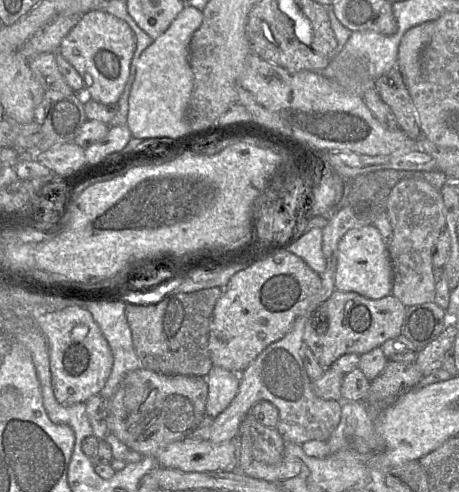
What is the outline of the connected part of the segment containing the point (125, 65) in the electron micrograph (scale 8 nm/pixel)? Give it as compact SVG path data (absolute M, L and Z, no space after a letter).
M101 9L82 15L77 24L62 40L58 53L75 67L82 76L82 97L102 104L117 103L130 75L137 38L130 26L122 19Z

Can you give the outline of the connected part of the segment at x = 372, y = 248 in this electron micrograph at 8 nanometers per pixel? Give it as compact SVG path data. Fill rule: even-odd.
M373 225L348 230L337 248L334 276L335 290L356 292L370 299L381 299L392 293L393 269L387 241Z

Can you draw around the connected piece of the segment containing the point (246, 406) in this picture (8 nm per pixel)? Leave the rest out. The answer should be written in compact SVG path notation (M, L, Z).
M305 315L298 317L295 320L294 324L292 325L291 329L284 335L284 337L282 337L281 339L268 345L256 357L256 359L240 374L240 386L239 386L239 389L238 389L238 392L237 392L235 398L222 413L220 413L218 416L214 417L214 421L213 421L213 424L211 426L210 433L209 433L209 438L202 439L202 440L209 440L214 443L235 440L238 437L240 423L246 417L246 415L250 412L251 408L260 401L268 401L268 402L272 403L278 409L279 422L278 422L276 429L282 434L282 436L284 437L284 439L286 441L290 441L290 442L297 443L299 445L303 445L305 442L308 442L310 440L327 441L331 437L331 435L333 434L333 432L335 431L335 429L338 427L338 425L341 422L342 404L341 404L341 401L325 400L325 399L318 397L313 390L313 386L312 386L313 380L310 379L310 377L308 376L306 369L304 367L304 363L303 363L302 357L301 357L301 348L304 345L304 339L303 339L304 329L305 329L307 322L309 321L309 318L310 318L309 316L305 316Z

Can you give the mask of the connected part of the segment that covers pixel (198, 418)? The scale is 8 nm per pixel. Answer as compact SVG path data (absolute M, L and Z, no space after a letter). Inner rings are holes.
M146 368L127 372L110 400L108 433L144 457L153 457L166 446L187 438L206 416L206 378L162 374Z

